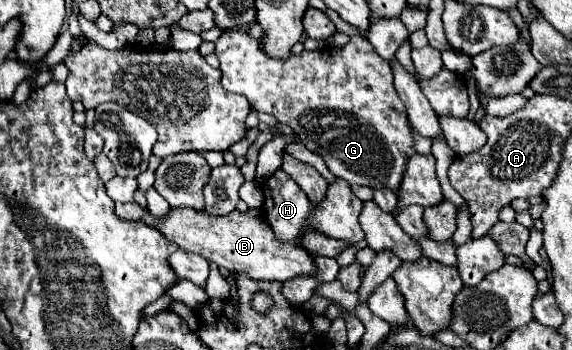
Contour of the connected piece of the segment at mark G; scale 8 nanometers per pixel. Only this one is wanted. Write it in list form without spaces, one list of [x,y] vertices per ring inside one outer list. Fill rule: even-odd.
[[[223,30],[215,46],[215,56],[219,58],[223,72],[221,84],[225,90],[247,96],[253,110],[273,114],[281,124],[293,128],[299,140],[311,152],[319,154],[337,178],[369,188],[389,188],[397,196],[409,156],[415,154],[413,132],[407,122],[405,106],[393,88],[391,66],[371,50],[371,44],[363,36],[351,36],[343,48],[303,50],[299,56],[291,54],[287,60],[263,54],[257,40],[245,30]]]

